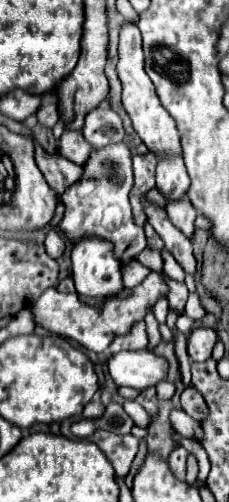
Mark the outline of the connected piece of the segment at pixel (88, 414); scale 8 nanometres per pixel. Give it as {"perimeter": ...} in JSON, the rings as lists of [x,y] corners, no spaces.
{"perimeter":[[[97,392],[88,406],[84,406],[84,412],[80,414],[80,418],[99,418],[104,414],[105,406],[100,400],[99,392]]]}

